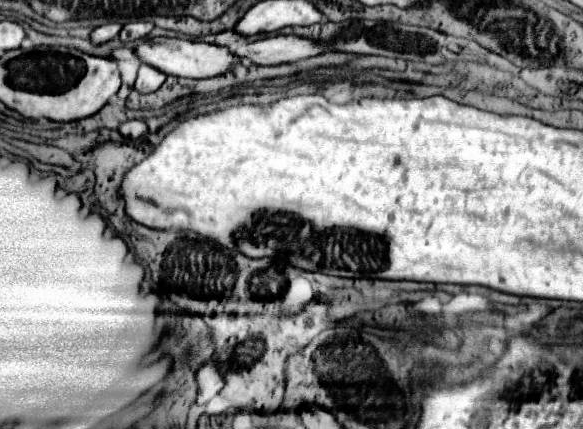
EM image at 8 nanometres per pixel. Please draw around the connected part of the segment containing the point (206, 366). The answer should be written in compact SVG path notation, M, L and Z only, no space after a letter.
M209 359L207 363L203 363L197 373L195 373L195 381L197 381L197 403L199 405L205 405L209 399L213 399L225 385L225 377L223 373L219 371L219 365Z

